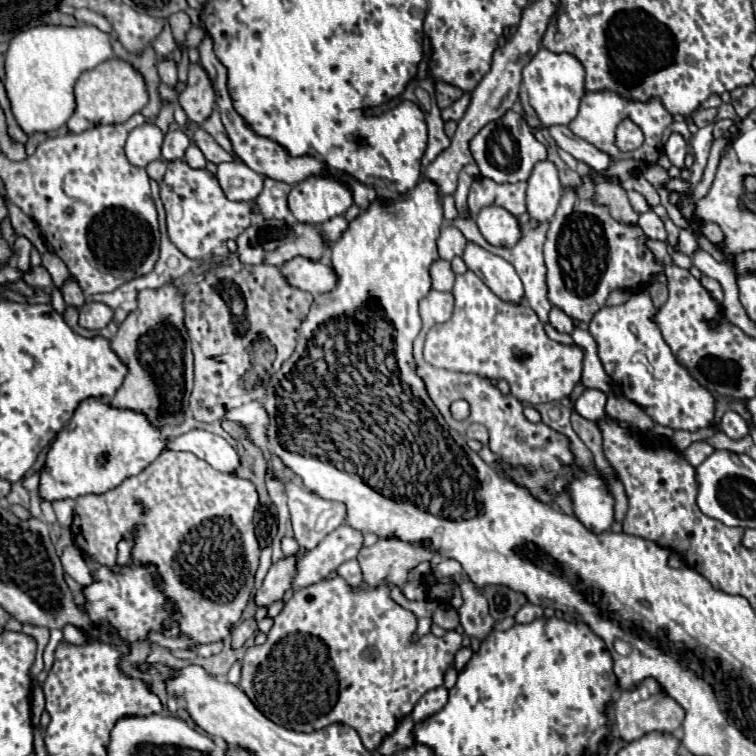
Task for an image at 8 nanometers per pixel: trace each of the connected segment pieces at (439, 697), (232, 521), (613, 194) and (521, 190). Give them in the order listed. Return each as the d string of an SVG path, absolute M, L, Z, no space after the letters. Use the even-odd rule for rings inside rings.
M441 688L441 690L431 690L427 692L413 708L411 712L411 718L415 722L421 722L423 718L427 716L433 716L435 712L439 712L443 706L447 704L447 688Z
M163 450L141 474L127 478L115 490L77 500L71 534L75 546L83 554L115 574L121 572L117 564L117 544L121 540L131 540L131 560L139 566L155 566L161 592L167 602L173 604L171 618L163 622L163 626L171 628L175 622L179 624L179 636L189 638L195 644L211 644L223 642L229 636L231 626L241 618L241 612L253 594L253 578L261 552L253 530L255 508L257 492L249 480L217 472L191 452Z
M593 176L593 180L595 180L595 192L597 192L599 204L609 206L611 216L615 220L621 220L621 222L637 222L639 220L639 214L629 204L627 192L619 184L605 184L603 180L597 180L597 176Z
M475 178L469 188L469 212L477 216L483 206L501 206L509 210L513 216L521 216L525 212L525 190L527 182L517 184L495 184L489 178Z

